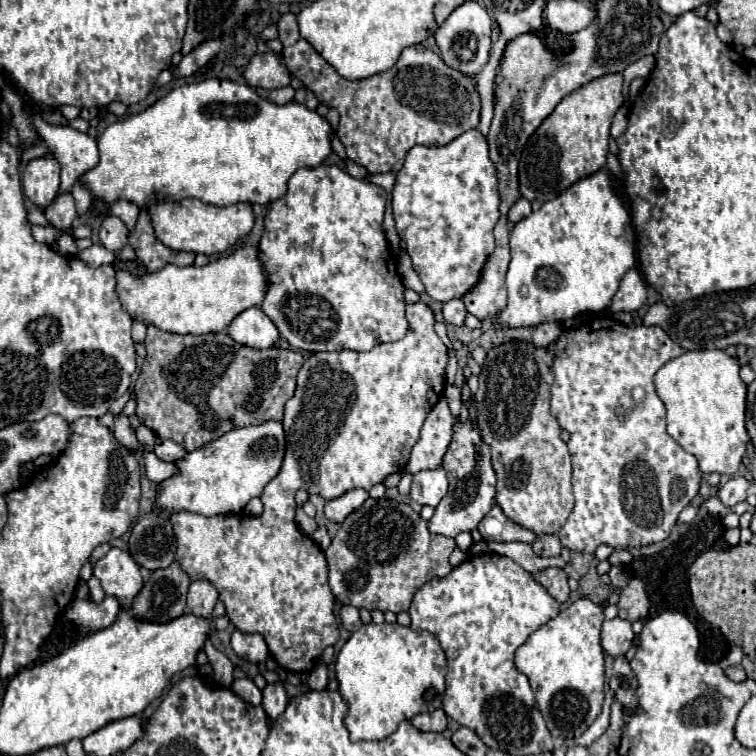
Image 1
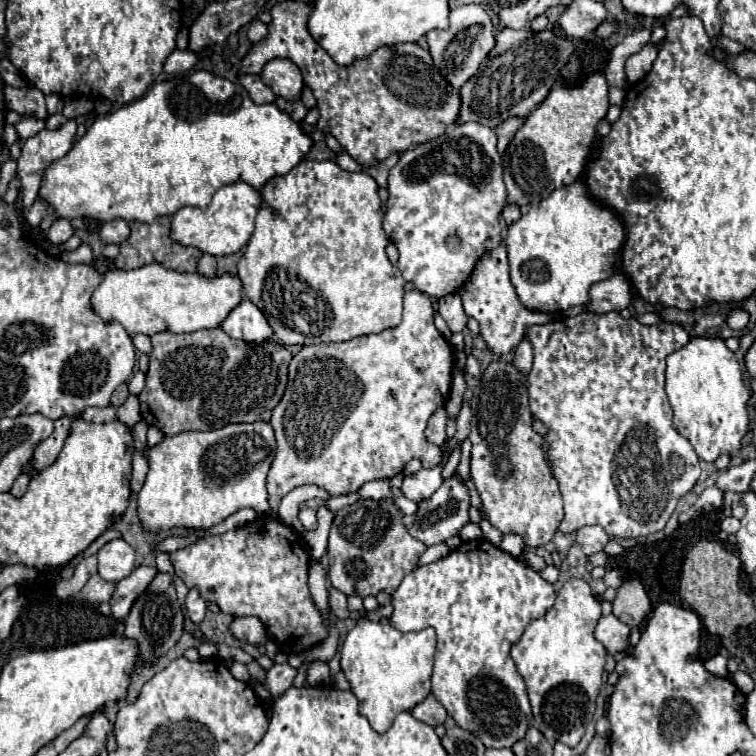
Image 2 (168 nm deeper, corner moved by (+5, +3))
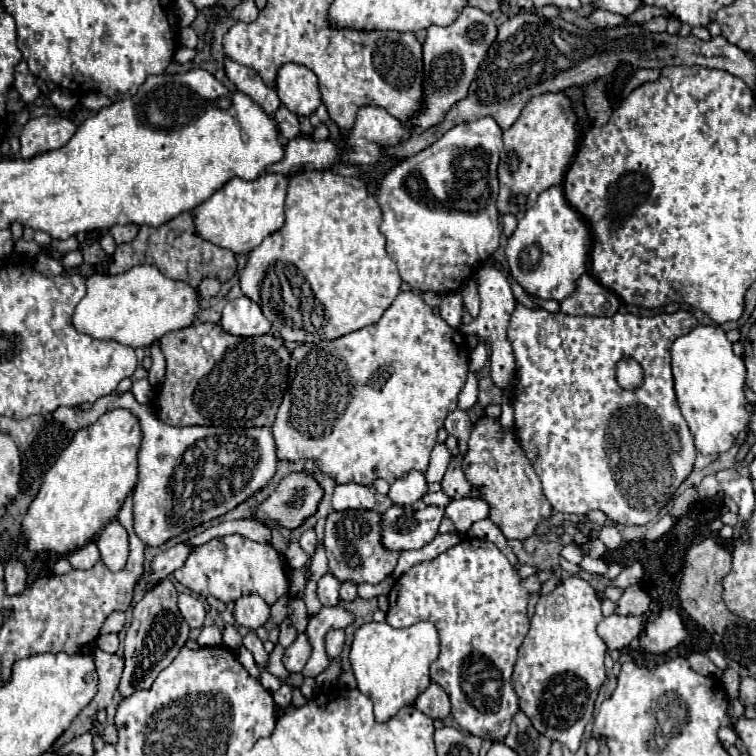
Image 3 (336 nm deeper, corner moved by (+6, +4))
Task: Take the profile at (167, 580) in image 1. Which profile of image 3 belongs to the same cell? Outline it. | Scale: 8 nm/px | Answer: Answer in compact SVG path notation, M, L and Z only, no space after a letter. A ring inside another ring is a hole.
M162 580L132 610L132 624L124 638L124 672L120 680L122 696L130 696L136 690L146 690L158 678L158 674L170 666L180 648L188 640L188 622L182 618L176 604L176 588L170 580Z

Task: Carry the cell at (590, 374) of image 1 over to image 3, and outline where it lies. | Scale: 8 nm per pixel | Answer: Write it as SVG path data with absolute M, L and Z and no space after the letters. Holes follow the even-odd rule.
M516 304L516 310L510 318L510 328L508 328L508 338L514 348L514 358L516 358L516 368L518 368L518 386L514 388L514 396L512 396L512 400L514 400L514 428L520 436L526 456L532 460L532 466L542 482L544 496L548 498L548 502L552 504L552 508L556 512L586 516L592 510L600 510L614 524L642 526L642 524L650 524L652 520L656 520L660 510L666 504L670 504L678 486L690 476L690 472L694 468L694 460L696 460L696 446L694 446L692 434L686 426L686 420L682 418L682 414L678 410L678 402L676 402L676 394L674 394L674 380L672 380L672 372L670 372L670 346L676 338L688 334L696 326L698 326L696 318L686 310L678 310L674 314L658 314L652 318L642 318L642 316L634 316L634 314L614 314L614 316L598 318L598 316L570 316L564 312L550 314L542 308L528 310L522 304ZM622 358L634 358L644 370L644 384L632 392L620 388L616 382L616 364Z

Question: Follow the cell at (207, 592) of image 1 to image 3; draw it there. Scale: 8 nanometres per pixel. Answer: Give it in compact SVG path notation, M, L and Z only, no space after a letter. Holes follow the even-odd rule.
M180 594L178 596L178 608L180 608L182 616L186 618L186 622L190 624L190 628L202 628L206 610L204 610L204 604L196 596Z

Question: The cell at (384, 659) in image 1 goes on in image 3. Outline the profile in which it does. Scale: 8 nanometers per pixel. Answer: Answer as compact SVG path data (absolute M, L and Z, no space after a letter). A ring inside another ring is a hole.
M368 622L354 632L350 666L358 690L374 704L376 722L388 722L402 706L410 706L430 684L430 664L438 658L438 632L432 622L418 622L410 628L396 630L386 622Z

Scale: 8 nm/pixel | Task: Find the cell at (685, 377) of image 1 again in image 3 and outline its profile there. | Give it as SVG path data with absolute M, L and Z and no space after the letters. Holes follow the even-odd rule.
M696 326L690 334L672 344L672 374L680 412L688 422L700 454L722 454L730 450L736 436L750 424L744 398L746 368L742 358L734 356L732 342L718 326Z

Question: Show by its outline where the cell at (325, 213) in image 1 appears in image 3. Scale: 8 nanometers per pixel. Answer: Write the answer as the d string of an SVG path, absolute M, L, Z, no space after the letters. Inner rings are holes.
M312 170L312 172L298 172L290 178L288 182L288 194L286 194L286 222L280 230L276 230L274 234L270 234L268 238L262 240L260 246L256 246L250 256L246 266L238 272L240 278L240 288L242 294L248 296L250 300L254 300L264 316L272 322L272 326L280 332L282 340L286 342L310 342L310 344L318 344L322 340L336 340L344 334L350 334L354 330L360 330L364 326L370 326L374 322L378 322L382 318L382 314L386 312L388 306L392 306L394 298L400 294L400 284L402 278L398 274L398 268L394 266L392 258L386 252L386 238L380 234L380 222L382 222L382 212L380 206L376 202L376 196L368 192L366 182L360 178L346 178L340 174L334 174L330 170Z

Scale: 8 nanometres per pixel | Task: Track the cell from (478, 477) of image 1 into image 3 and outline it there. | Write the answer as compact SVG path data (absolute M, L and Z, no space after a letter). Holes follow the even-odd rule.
M390 506L384 512L384 524L382 524L382 542L386 548L390 550L414 550L414 548L422 548L428 542L432 542L438 536L438 526L444 520L444 508L442 506L426 506L424 510L416 510L412 512L410 508L402 508L402 506Z

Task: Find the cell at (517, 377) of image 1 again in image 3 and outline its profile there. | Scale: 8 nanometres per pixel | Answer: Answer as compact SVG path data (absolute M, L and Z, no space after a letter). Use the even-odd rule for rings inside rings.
M478 416L472 428L462 468L468 482L474 488L478 488L480 498L488 502L490 506L488 518L502 530L506 540L526 540L536 534L538 524L550 520L552 506L542 492L532 462L524 454L516 430L514 428L502 430L500 418Z

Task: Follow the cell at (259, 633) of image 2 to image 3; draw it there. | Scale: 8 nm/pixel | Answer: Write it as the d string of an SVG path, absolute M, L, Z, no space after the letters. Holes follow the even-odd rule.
M250 594L236 600L234 620L238 626L256 630L268 622L268 616L270 616L270 606L260 596Z

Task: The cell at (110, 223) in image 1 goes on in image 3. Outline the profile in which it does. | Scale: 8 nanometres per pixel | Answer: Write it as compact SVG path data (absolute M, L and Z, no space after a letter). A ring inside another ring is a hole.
M124 224L124 226L112 226L108 228L108 234L116 240L116 244L122 242L132 242L138 234L138 226L136 224Z

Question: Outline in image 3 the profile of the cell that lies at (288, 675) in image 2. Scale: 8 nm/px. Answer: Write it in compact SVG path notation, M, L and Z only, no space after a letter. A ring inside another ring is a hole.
M300 634L300 636L296 638L296 642L284 650L284 658L282 658L284 668L286 668L288 672L302 672L306 660L310 658L310 652L312 652L312 648L310 648L310 644L308 644L306 634Z

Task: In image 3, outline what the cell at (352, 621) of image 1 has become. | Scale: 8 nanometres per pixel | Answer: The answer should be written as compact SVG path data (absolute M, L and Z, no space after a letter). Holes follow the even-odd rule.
M328 572L318 580L318 598L324 606L336 606L340 602L338 598L338 590L340 590L340 582Z

